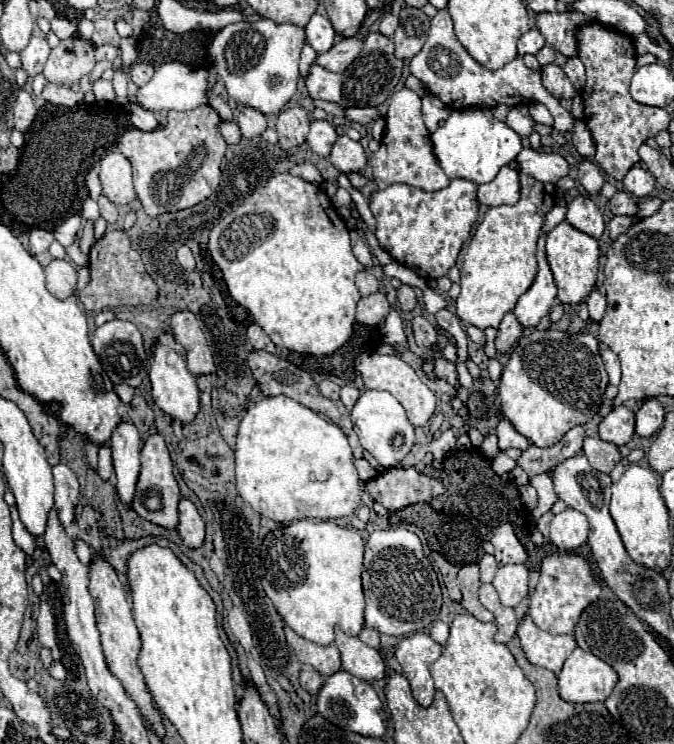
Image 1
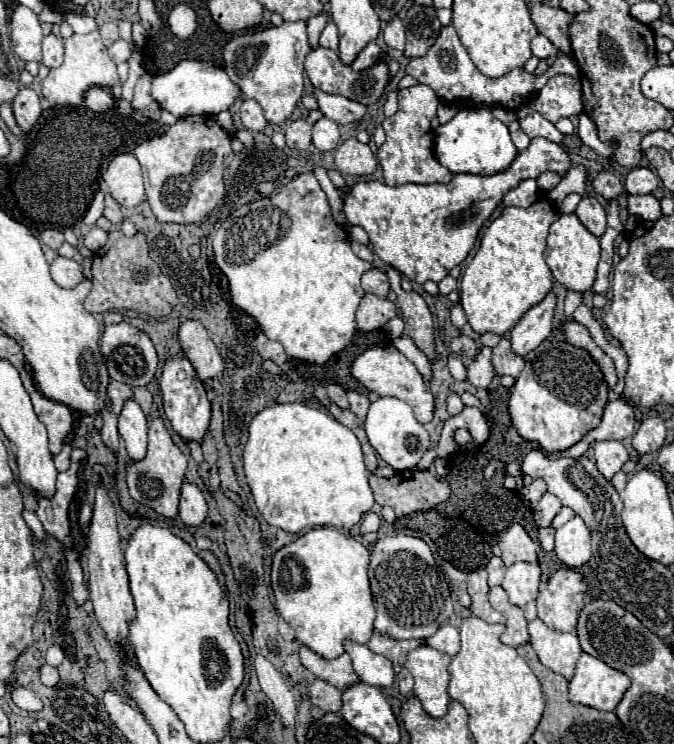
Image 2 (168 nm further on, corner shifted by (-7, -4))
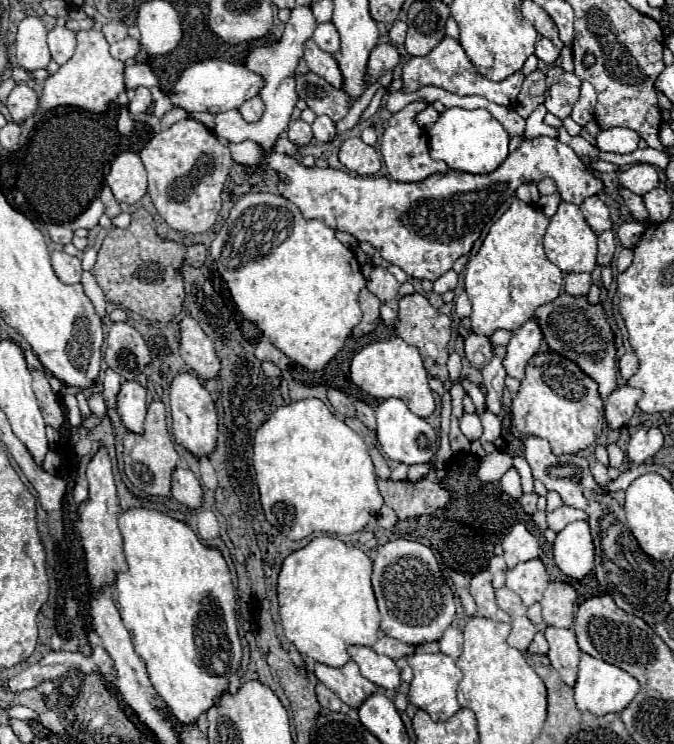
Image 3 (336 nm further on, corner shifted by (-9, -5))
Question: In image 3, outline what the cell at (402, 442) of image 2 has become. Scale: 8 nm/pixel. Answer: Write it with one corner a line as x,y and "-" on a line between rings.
400,398
384,400
376,410
376,420
378,420
380,448
390,460
396,460
396,462
402,462
408,466
434,460
434,456
438,452
438,438
436,438
434,428
424,418
412,414

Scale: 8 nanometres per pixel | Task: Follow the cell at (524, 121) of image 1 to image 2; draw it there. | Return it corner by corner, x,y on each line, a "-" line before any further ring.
530,113
524,119
520,119
520,127
530,139
544,137
544,139
554,141
554,143
560,143
564,139
564,135
550,121
546,121
540,113

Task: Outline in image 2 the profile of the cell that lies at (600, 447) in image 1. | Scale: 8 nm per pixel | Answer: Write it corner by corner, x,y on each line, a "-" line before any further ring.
596,441
594,459
596,459
600,473
606,479
612,479
612,475
618,473
622,465
628,461
628,451
620,441

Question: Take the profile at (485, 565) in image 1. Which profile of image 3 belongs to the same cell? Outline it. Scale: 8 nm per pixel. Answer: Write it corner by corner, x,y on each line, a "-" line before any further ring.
494,556
490,560
490,572
494,576
494,588
502,588
504,586
504,580
506,580
506,564
504,564
504,558
502,556

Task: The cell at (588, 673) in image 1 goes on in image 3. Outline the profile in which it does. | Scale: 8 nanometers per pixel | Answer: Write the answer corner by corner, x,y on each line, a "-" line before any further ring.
582,654
580,658
580,670
578,670
578,680
574,686
576,692
576,706
580,710
588,710
594,716
604,716
610,712
622,712
632,698
638,694
640,684
634,676
630,676
626,670
606,664
604,660
596,660
590,654

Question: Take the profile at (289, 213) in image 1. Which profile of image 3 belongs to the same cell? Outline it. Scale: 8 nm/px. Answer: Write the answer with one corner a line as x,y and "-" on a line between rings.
250,192
238,198
216,234
210,254
242,316
254,322
290,362
308,370
322,370
342,350
352,328
362,318
358,292
366,286
366,280
360,274
356,256
338,242
332,228
320,220
306,220
300,210
280,194

